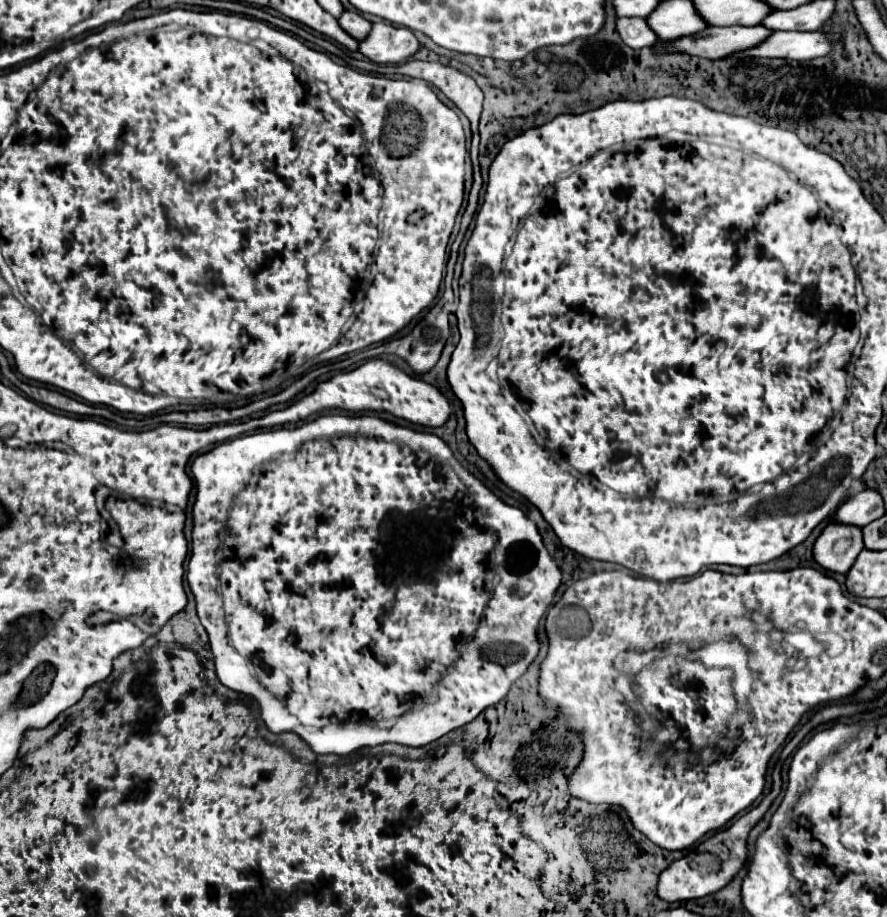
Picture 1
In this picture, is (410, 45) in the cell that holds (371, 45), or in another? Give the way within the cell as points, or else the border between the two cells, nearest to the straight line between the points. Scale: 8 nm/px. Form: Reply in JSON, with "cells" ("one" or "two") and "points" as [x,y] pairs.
{"cells":"one","points":[[393,53]]}

